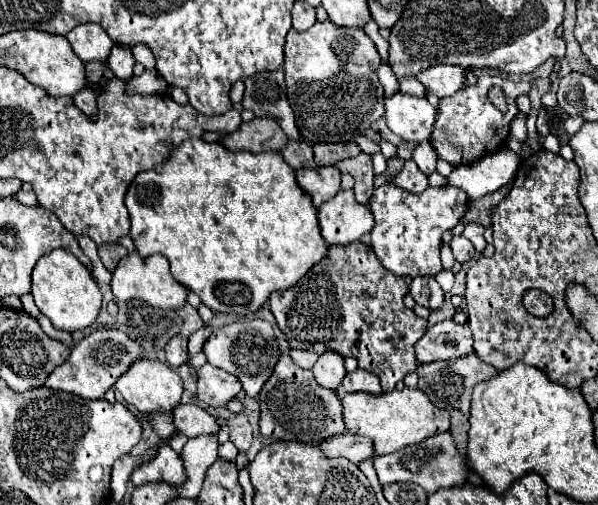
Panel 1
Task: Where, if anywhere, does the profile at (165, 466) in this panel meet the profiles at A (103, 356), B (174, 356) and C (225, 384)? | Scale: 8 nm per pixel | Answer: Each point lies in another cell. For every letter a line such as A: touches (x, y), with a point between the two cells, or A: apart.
A: apart
B: apart
C: apart

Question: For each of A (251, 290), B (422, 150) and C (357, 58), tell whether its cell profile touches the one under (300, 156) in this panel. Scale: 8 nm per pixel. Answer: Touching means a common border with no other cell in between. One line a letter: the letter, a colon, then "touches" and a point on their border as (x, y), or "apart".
A: touches (285, 162)
B: apart
C: touches (306, 142)

